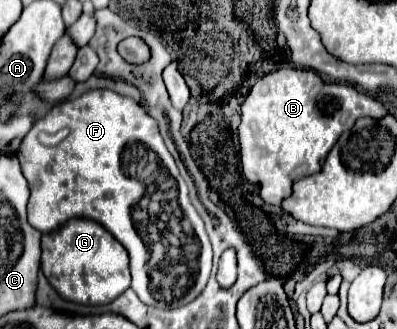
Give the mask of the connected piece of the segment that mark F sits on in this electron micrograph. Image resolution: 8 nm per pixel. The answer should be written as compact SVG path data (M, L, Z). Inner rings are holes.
M91 90L85 92L79 98L63 100L55 104L43 118L39 118L33 128L27 132L27 136L21 142L21 148L17 152L17 158L21 162L23 174L29 182L31 198L27 204L27 214L29 214L29 224L37 228L41 234L49 234L59 230L63 222L71 218L91 218L93 222L99 222L109 230L129 252L131 258L131 288L139 296L141 302L149 306L157 306L159 302L151 296L149 292L149 268L147 268L147 248L143 240L139 238L133 222L131 222L131 208L141 200L145 194L145 186L135 180L135 170L139 152L131 152L133 144L143 144L151 152L155 152L161 160L161 164L167 168L167 172L175 178L177 182L177 192L179 192L179 206L183 208L185 218L189 220L195 238L201 244L201 254L199 254L199 272L195 276L195 284L191 288L191 298L187 302L195 300L201 290L205 288L209 274L211 274L211 242L207 238L205 226L201 216L195 212L195 208L189 202L187 196L187 186L183 178L177 172L175 160L169 154L167 146L163 144L163 138L159 134L157 122L139 106L139 102L119 96L113 90ZM59 128L69 128L69 136L59 144L59 146L43 146L37 136L39 132L51 132L55 134ZM129 148L129 158L123 160L121 168L121 156Z

